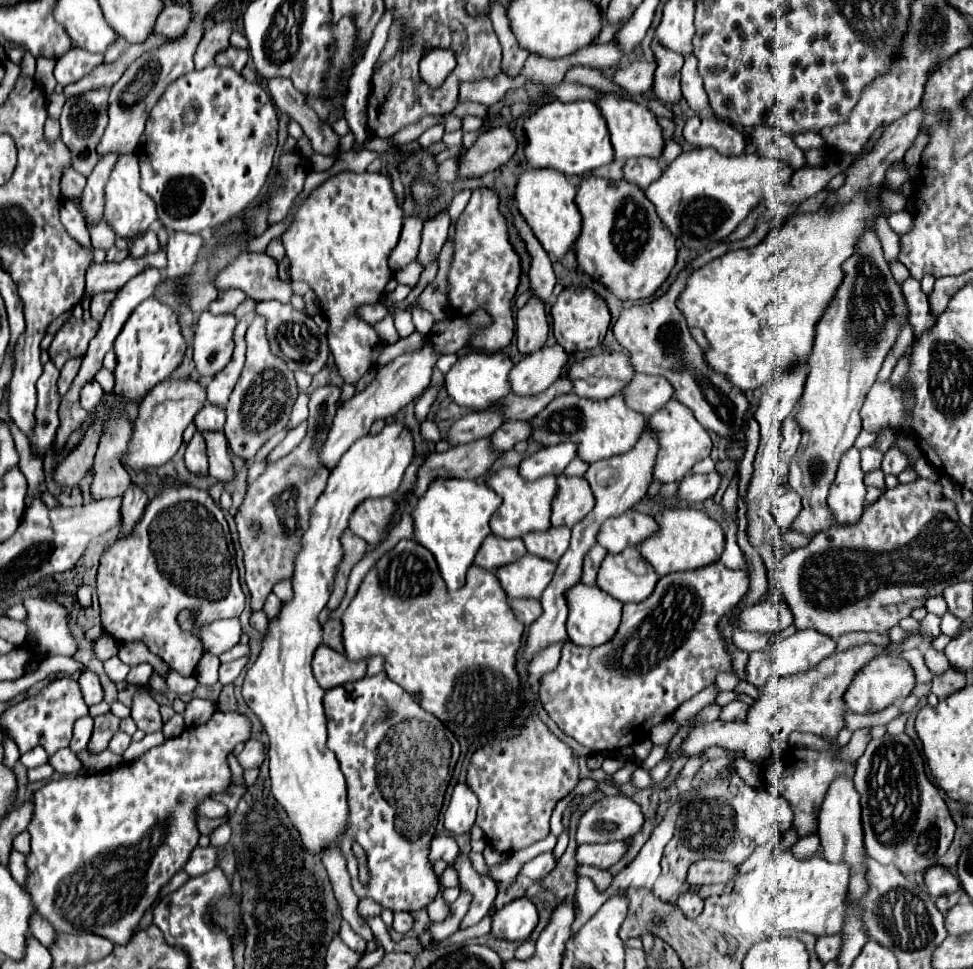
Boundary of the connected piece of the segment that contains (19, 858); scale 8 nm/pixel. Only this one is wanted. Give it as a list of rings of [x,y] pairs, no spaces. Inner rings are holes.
[[[12,850],[12,852],[10,852],[8,870],[10,870],[12,878],[16,878],[16,882],[26,890],[26,888],[28,888],[28,866],[26,866],[26,856],[22,856],[20,852]]]

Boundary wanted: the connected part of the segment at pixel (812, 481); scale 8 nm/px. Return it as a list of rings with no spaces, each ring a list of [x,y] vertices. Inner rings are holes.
[[[872,232],[864,234],[858,252],[844,264],[844,274],[844,282],[836,292],[832,306],[828,306],[816,328],[814,350],[808,358],[808,378],[794,414],[802,430],[802,440],[790,462],[788,484],[800,494],[802,512],[792,528],[806,534],[832,526],[832,516],[826,506],[828,488],[836,476],[842,454],[854,446],[862,430],[860,410],[866,394],[876,382],[882,362],[894,346],[902,326],[910,318],[902,288],[892,278],[882,256],[880,240]]]

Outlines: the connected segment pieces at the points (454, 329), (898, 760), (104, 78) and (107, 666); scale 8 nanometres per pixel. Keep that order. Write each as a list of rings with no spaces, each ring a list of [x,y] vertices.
[[[476,310],[476,314],[468,318],[452,316],[448,320],[440,320],[430,330],[430,342],[440,354],[457,353],[466,346],[470,334],[484,324],[490,324],[486,310]]]
[[[884,734],[872,740],[856,762],[854,786],[860,794],[864,844],[870,858],[880,864],[894,864],[910,876],[934,866],[946,854],[956,824],[940,790],[928,780],[924,760],[908,734]]]
[[[150,36],[146,42],[142,44],[132,44],[126,52],[122,52],[122,56],[116,62],[110,64],[100,64],[96,66],[90,74],[86,74],[82,80],[78,80],[76,84],[70,84],[64,88],[64,96],[78,96],[84,94],[88,90],[96,90],[96,88],[112,88],[124,74],[124,70],[128,68],[130,62],[134,62],[138,56],[144,52],[148,52],[154,48],[158,48],[171,39],[165,36]]]
[[[112,656],[110,660],[106,660],[104,662],[104,670],[106,670],[106,674],[108,674],[108,678],[112,680],[112,682],[124,682],[124,678],[126,678],[126,674],[128,674],[128,670],[130,670],[130,666],[128,664],[124,664],[124,662],[120,662],[120,658],[118,656]]]

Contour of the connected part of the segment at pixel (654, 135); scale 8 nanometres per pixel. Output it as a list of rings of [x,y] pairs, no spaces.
[[[604,92],[602,98],[596,102],[600,108],[606,126],[610,130],[610,140],[614,146],[614,156],[618,160],[628,160],[628,158],[640,158],[640,156],[660,156],[664,140],[662,140],[662,128],[656,120],[656,116],[646,108],[644,102],[632,100],[632,98],[622,98],[614,92]]]

